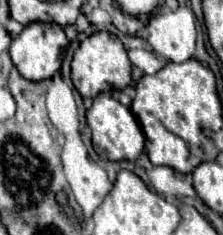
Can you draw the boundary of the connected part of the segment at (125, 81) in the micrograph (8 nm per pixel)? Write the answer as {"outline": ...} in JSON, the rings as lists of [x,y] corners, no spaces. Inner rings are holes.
{"outline":[[[96,31],[88,39],[84,39],[74,53],[72,83],[82,97],[94,99],[102,91],[128,87],[130,85],[130,69],[132,69],[132,63],[126,55],[126,49],[124,49],[122,41],[108,31]]]}

